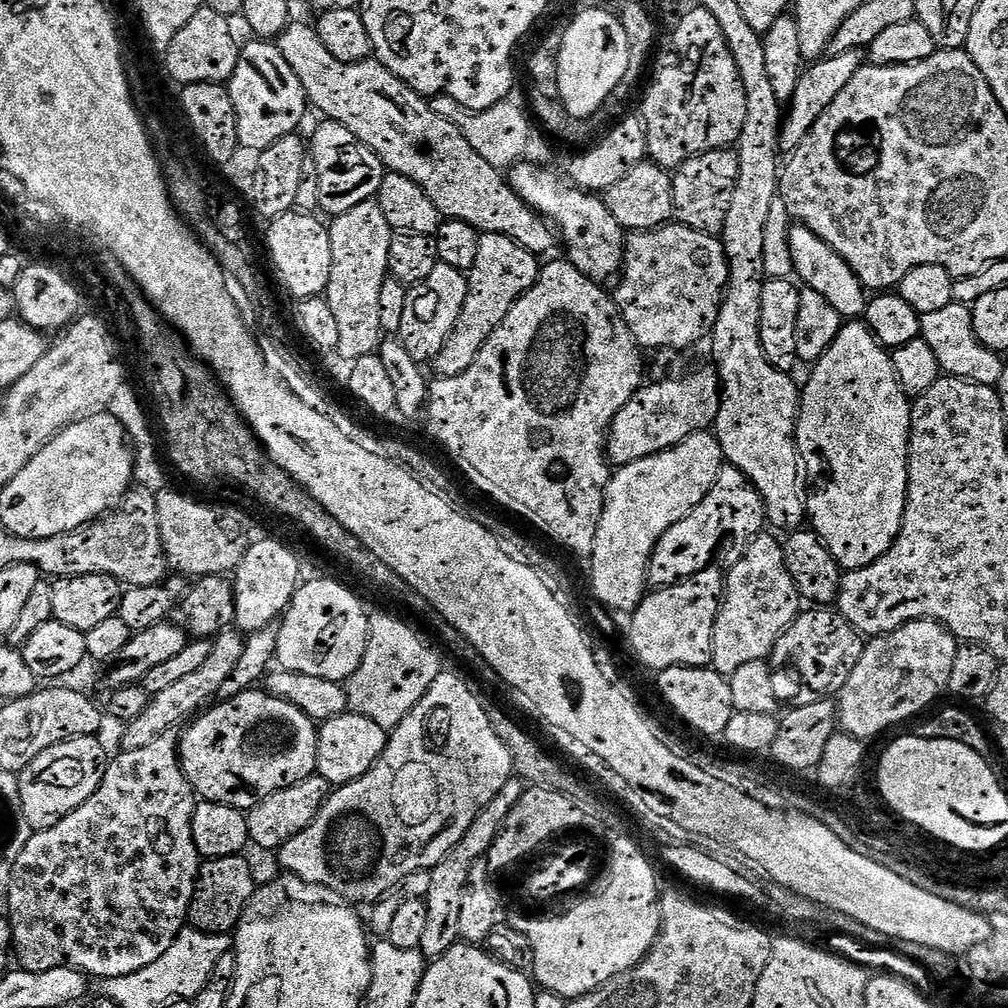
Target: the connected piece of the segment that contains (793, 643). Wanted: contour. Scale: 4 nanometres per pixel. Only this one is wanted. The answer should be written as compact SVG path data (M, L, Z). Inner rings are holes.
M816 606L811 610L801 611L800 615L784 628L784 633L777 638L776 645L772 647L770 660L777 669L789 668L806 687L816 691L813 693L824 694L831 684L833 689L838 690L844 685L846 678L850 678L850 670L858 666L858 658L862 658L865 643L865 637L861 636L858 630L854 630L854 626L850 626L850 622L846 622L846 618L842 618L839 612L828 606Z

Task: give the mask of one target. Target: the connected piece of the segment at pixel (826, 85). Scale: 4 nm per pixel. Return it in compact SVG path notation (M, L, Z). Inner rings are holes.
M861 49L846 50L846 54L825 55L823 58L809 63L808 69L803 69L798 78L798 86L795 87L791 100L787 101L786 111L782 116L780 126L780 151L784 154L790 154L810 134L814 122L822 118L822 114L842 94L842 89L850 83L850 78L858 74L858 70L865 67L866 56Z

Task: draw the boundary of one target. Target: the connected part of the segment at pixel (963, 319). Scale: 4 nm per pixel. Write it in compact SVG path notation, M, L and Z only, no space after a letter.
M953 302L942 306L942 310L933 310L930 314L920 316L919 339L924 340L926 346L930 346L945 377L994 386L1002 375L1004 360L1001 353L988 349L975 336L972 309L969 305Z

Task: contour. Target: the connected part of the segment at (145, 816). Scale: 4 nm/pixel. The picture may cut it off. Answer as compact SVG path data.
M173 730L171 732L163 732L158 734L158 738L154 738L154 742L150 742L150 746L138 746L138 750L120 750L116 757L107 761L104 769L104 777L98 786L98 790L94 790L94 794L90 794L90 798L86 798L86 802L82 802L82 806L78 806L78 810L74 810L69 816L64 816L58 822L58 826L50 826L49 828L41 828L33 831L29 835L26 846L22 846L22 854L18 854L18 858L14 862L14 870L10 874L10 894L8 895L8 906L6 915L8 915L8 924L12 927L12 948L16 951L16 964L19 967L30 970L31 972L41 972L42 970L54 970L55 968L73 968L79 972L83 972L89 978L101 976L106 982L112 982L116 978L122 978L123 975L132 975L136 971L142 970L143 967L150 966L152 962L157 962L158 958L165 954L169 949L170 944L174 942L175 938L186 927L185 917L188 915L188 907L192 901L192 895L196 889L196 881L200 879L200 866L202 857L198 846L194 846L194 830L192 823L194 822L194 810L198 803L196 791L192 788L192 783L186 778L186 774L180 765L180 737L179 731Z

